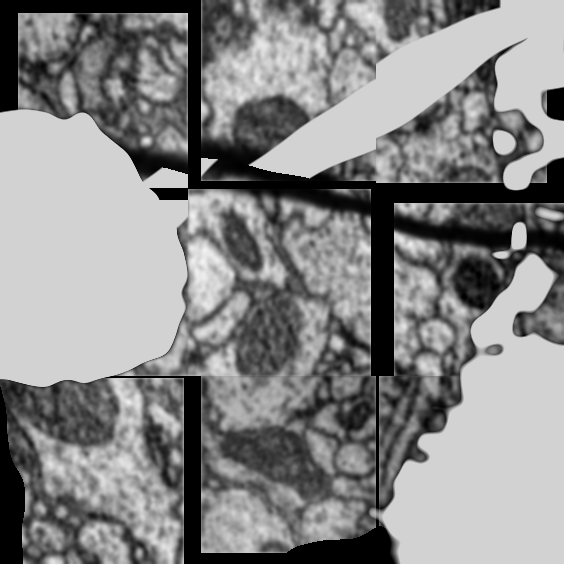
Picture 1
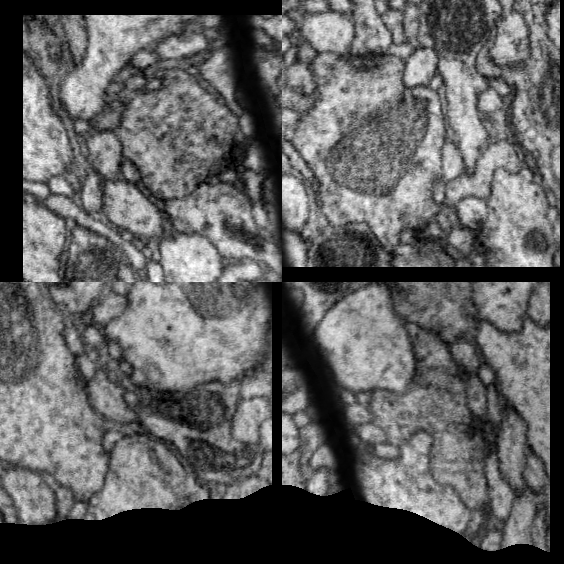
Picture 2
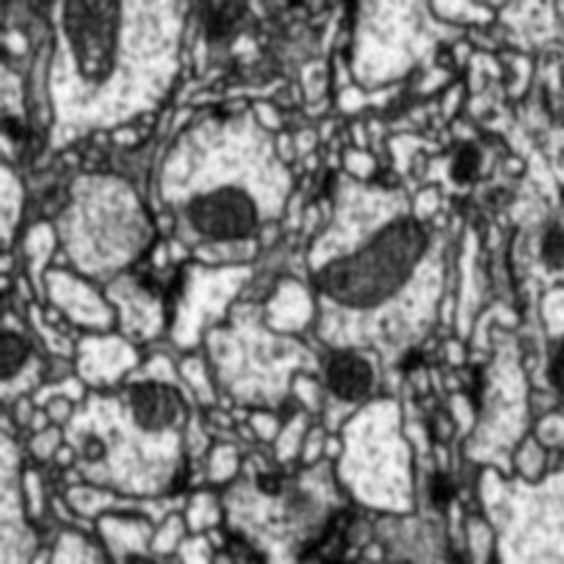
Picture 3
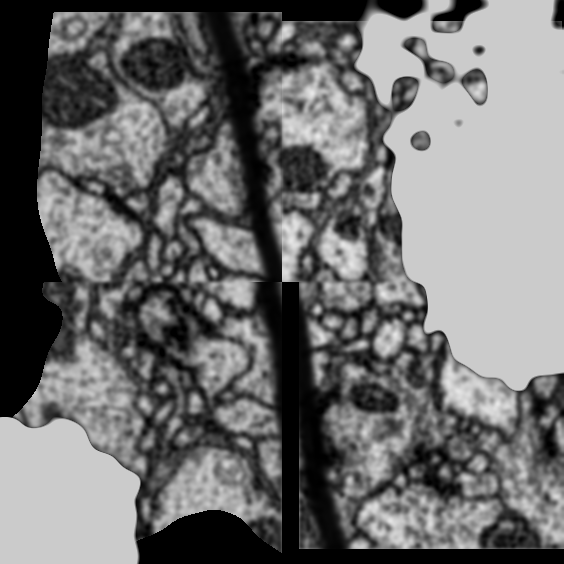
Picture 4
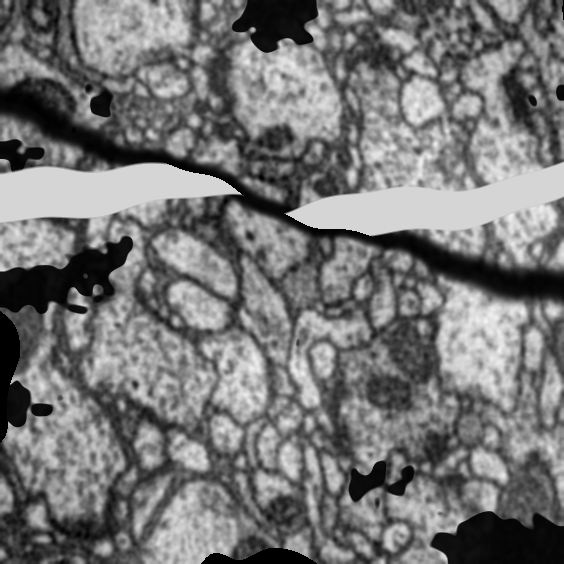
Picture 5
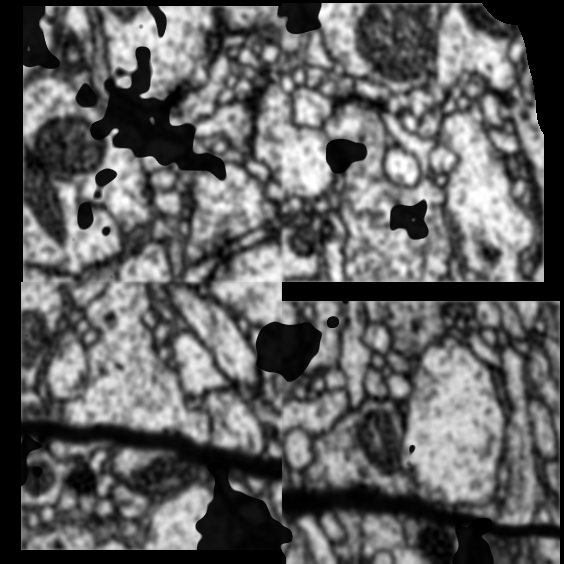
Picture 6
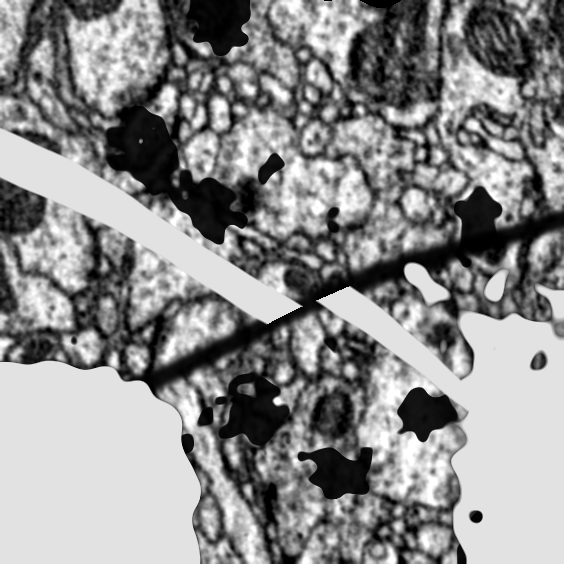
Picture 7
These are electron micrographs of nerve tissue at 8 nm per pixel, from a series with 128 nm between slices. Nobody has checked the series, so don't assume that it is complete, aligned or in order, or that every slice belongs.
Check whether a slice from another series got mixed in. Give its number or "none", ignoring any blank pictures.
none

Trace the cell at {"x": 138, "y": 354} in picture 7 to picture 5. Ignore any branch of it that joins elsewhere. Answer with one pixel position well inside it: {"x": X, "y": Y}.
{"x": 197, "y": 204}

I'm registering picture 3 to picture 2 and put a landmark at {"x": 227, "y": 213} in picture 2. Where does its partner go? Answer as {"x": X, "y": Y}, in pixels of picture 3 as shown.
{"x": 144, "y": 302}

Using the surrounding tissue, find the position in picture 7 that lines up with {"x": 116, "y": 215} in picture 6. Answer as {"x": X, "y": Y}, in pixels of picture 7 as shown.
{"x": 56, "y": 273}

